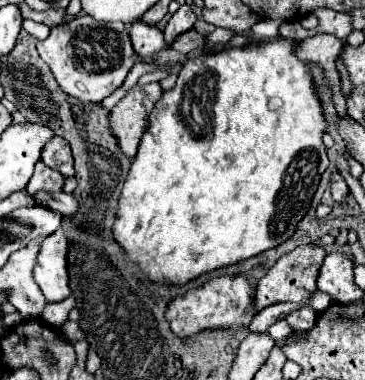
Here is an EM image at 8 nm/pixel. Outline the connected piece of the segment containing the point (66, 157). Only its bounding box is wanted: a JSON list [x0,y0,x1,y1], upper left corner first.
[40,136,74,176]

